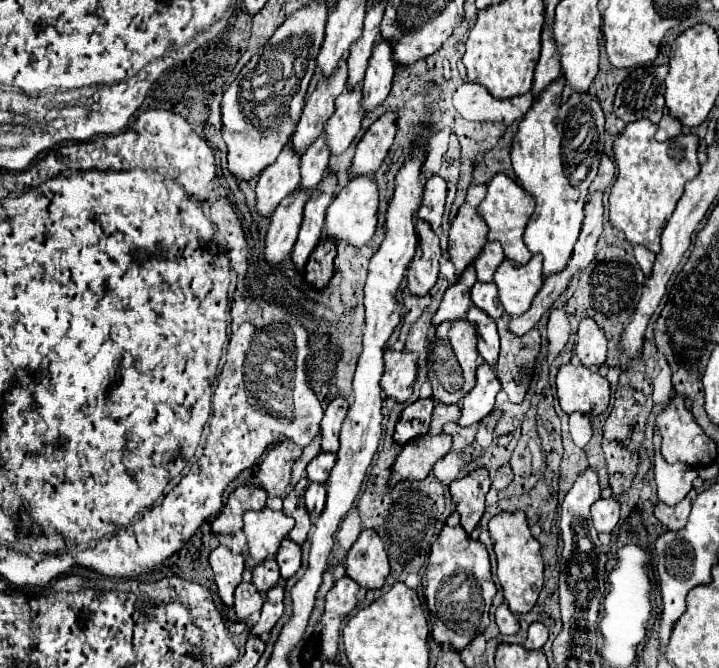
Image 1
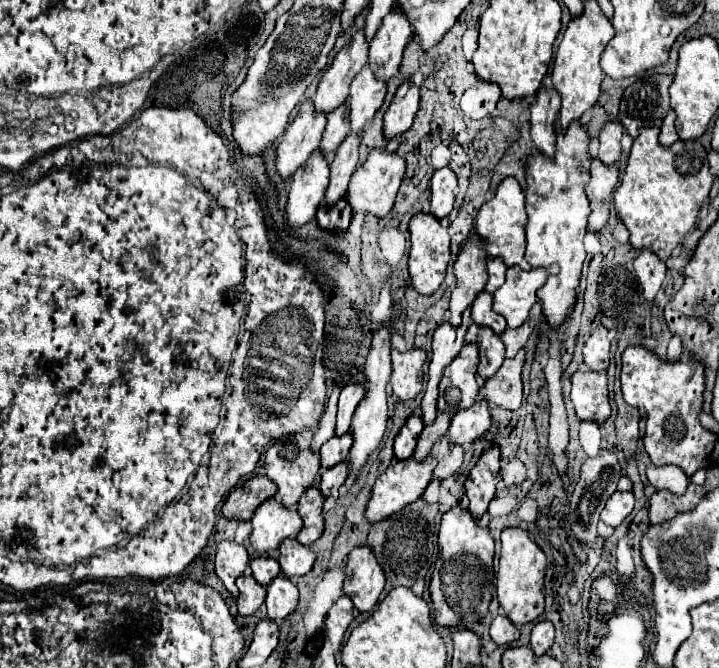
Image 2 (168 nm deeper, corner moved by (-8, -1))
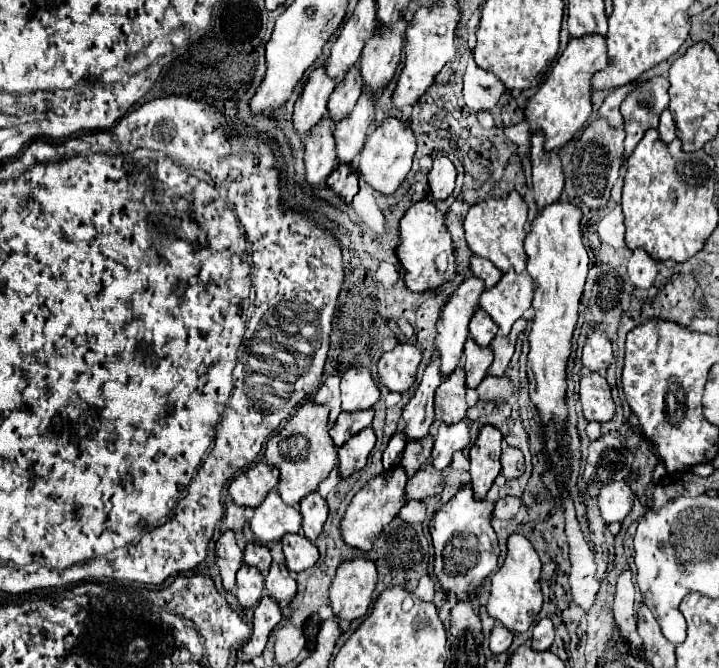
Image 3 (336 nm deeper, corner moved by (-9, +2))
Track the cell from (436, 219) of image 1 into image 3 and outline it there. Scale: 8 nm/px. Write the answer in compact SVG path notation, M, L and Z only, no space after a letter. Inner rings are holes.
M433 151L431 159L433 159L433 167L429 171L429 187L431 187L433 199L443 201L451 195L455 187L455 167L449 161L449 157L439 151Z

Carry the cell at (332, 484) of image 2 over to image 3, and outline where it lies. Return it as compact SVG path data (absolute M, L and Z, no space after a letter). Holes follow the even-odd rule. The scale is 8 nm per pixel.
M371 427L363 429L359 435L353 435L345 445L339 449L339 473L349 477L351 473L363 469L367 455L375 445L375 433Z

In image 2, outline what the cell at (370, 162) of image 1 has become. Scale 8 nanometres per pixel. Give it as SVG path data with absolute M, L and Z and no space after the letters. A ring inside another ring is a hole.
M408 82L398 88L392 104L388 106L388 110L384 114L384 132L382 134L384 134L386 144L390 140L398 138L402 132L406 132L412 126L412 120L418 112L418 102L420 102L418 86Z

